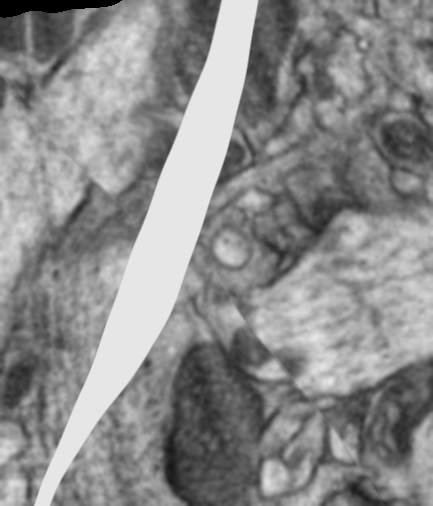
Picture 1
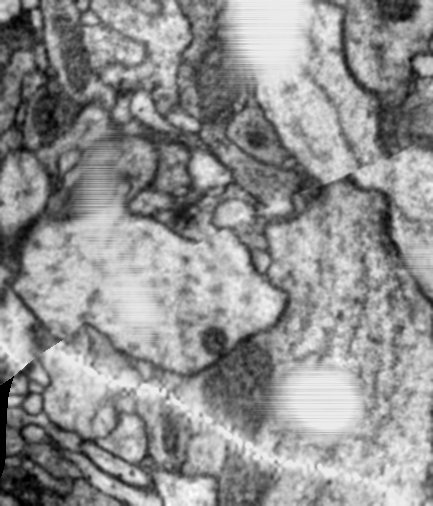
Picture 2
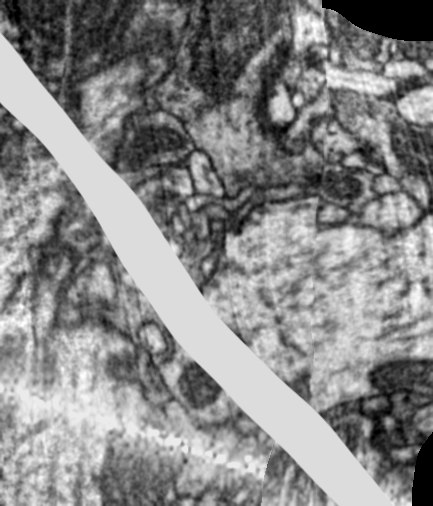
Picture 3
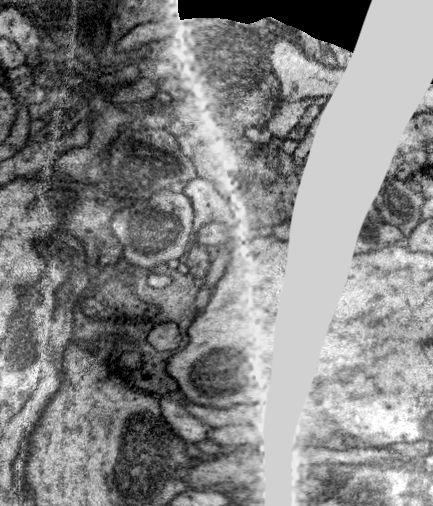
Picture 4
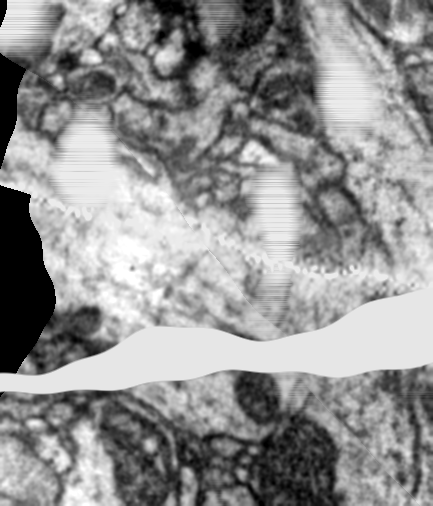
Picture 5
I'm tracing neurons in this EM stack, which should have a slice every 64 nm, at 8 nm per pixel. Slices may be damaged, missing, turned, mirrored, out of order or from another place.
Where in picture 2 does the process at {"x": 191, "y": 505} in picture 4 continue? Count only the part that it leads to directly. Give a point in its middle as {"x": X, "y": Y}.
{"x": 188, "y": 502}

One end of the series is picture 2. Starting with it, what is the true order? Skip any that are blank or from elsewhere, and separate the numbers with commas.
2, 1, 5, 3, 4

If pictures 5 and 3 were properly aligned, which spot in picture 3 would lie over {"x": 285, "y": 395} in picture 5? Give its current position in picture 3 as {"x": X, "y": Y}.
{"x": 170, "y": 385}

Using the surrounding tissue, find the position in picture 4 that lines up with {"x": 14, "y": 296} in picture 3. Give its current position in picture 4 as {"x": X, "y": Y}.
{"x": 33, "y": 303}

